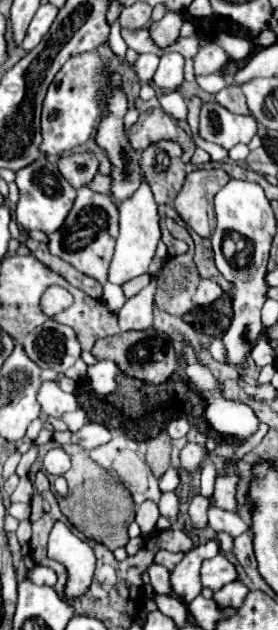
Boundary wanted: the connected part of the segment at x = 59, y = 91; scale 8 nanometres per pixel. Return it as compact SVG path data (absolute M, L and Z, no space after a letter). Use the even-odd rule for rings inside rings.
M96 51L80 53L76 57L70 57L64 67L56 73L54 81L48 87L44 107L42 107L42 153L46 155L60 155L68 153L74 147L82 145L96 129L100 109L96 105L96 93L102 87L100 83L100 69L102 59Z

